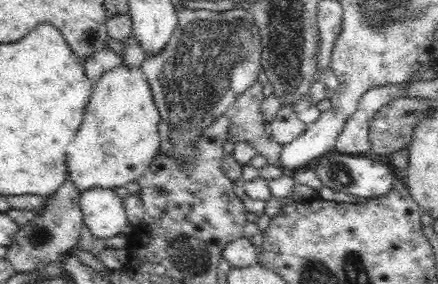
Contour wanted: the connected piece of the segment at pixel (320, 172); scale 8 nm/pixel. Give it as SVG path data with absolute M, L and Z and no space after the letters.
M336 149L328 152L325 156L320 157L320 162L314 166L314 173L321 184L334 191L334 193L345 193L356 199L376 198L387 195L392 191L392 186L396 184L392 178L392 172L368 158L362 158L362 155L342 156Z

